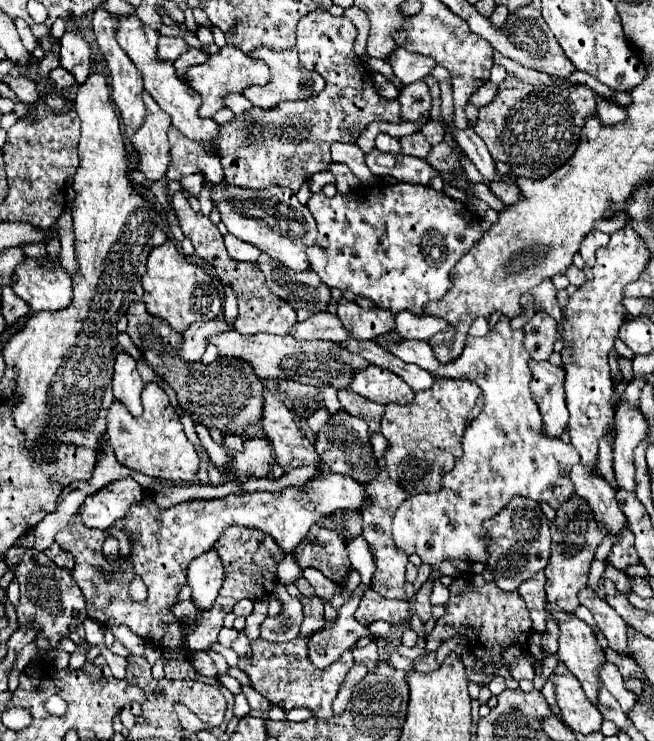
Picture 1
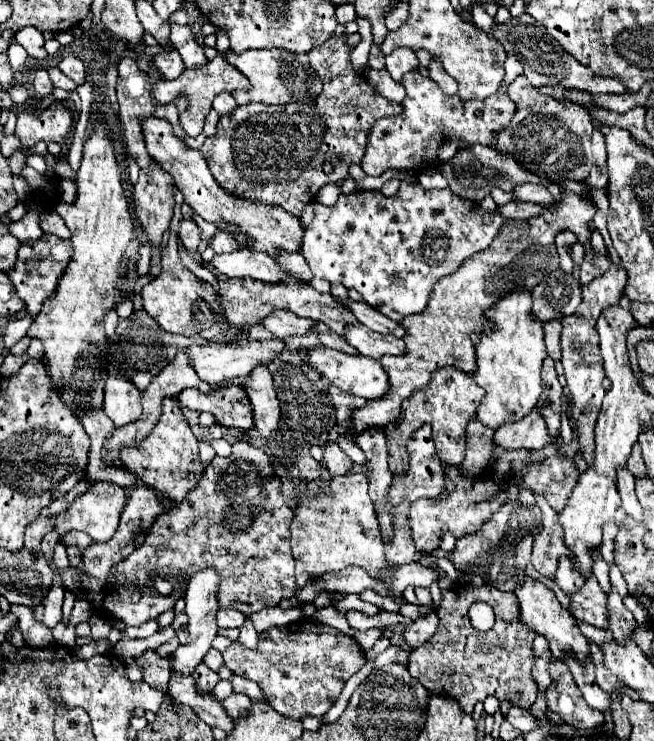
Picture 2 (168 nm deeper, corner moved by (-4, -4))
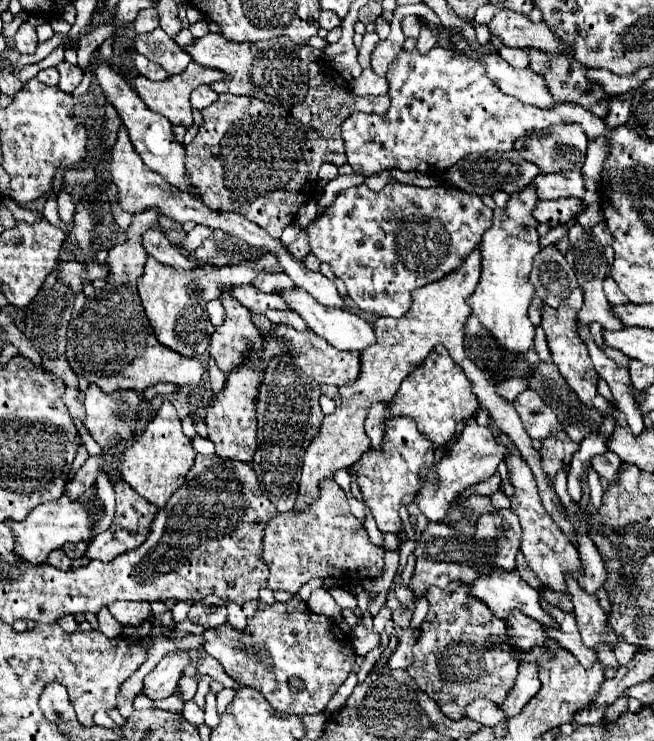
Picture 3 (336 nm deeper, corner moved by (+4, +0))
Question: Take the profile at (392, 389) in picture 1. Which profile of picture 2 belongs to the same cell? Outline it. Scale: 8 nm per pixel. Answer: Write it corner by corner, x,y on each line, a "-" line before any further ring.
310,348
310,364
324,376
328,378
334,386
354,394
362,396
366,400
380,400
390,392
390,382
388,374
382,368
380,362
364,358
364,356
350,356
346,352
338,352
332,348

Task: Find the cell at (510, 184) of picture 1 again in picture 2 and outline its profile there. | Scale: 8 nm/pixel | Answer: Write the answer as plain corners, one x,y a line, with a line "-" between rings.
518,184
512,190
512,194
514,194
516,200
534,202
534,204
540,204
540,206
546,206
546,204
550,204
554,200
550,196
550,192
542,184

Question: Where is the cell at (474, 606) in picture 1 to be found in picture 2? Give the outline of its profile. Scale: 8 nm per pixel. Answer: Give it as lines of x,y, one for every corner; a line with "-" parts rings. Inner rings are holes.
482,584
480,588
472,590
456,586
444,592
442,604
438,608
438,618
438,630
432,640
418,646
408,660
408,670
418,682
422,682
430,692
454,696
466,712
472,712
474,704
486,696
510,700
520,708
534,704
538,694
538,686
532,676
532,642
536,638
536,632
520,620
520,606
512,592
502,594
490,584
-
476,600
482,600
494,608
496,624
488,632
474,630
470,624
468,608

